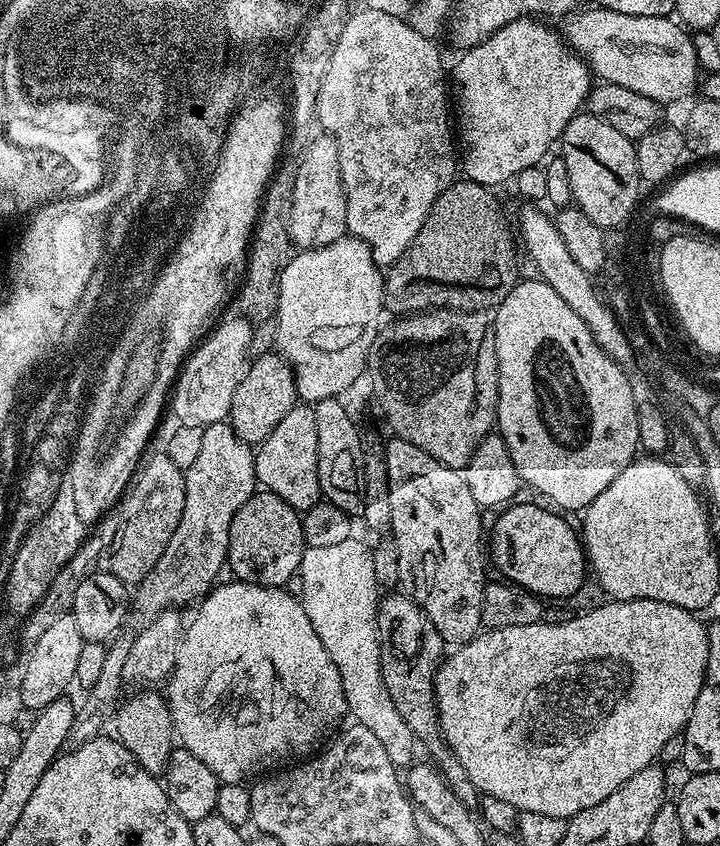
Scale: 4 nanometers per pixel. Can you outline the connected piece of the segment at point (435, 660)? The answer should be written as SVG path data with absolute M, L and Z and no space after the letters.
M392 590L379 597L376 606L376 633L380 639L382 682L386 682L386 690L398 709L398 714L402 714L402 722L410 726L417 741L424 743L425 740L428 743L435 767L444 776L450 790L458 794L458 802L475 809L478 793L474 782L470 782L462 762L458 762L440 734L440 715L436 709L436 672L446 656L445 640L438 634L434 622L430 622L426 610L422 610L422 606L418 606L418 602L414 602L403 590Z

